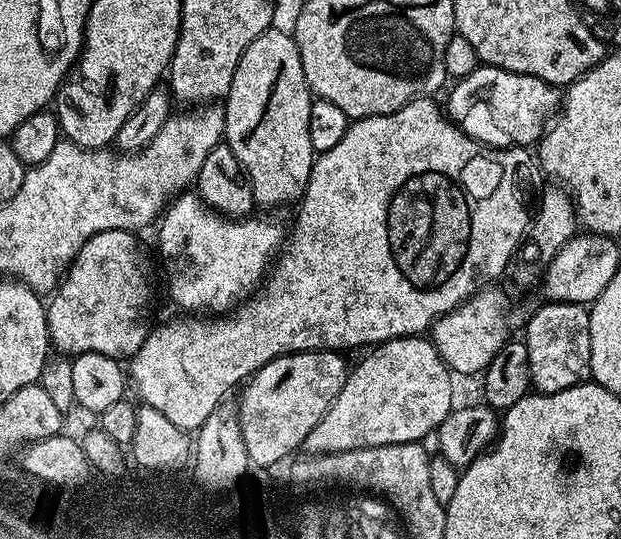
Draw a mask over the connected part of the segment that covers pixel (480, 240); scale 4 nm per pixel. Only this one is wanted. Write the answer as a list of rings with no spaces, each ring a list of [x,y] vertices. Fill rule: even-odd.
[[[430,97],[417,99],[396,109],[396,113],[355,119],[334,148],[321,152],[315,158],[306,191],[296,207],[298,216],[294,219],[294,228],[291,231],[289,228],[288,242],[284,250],[273,260],[261,286],[245,301],[239,302],[232,313],[214,317],[218,319],[182,317],[186,319],[174,319],[163,327],[155,326],[151,330],[144,345],[140,345],[140,349],[129,360],[130,367],[128,363],[128,379],[132,384],[133,394],[135,391],[145,406],[164,413],[164,417],[168,417],[168,421],[172,421],[172,425],[176,425],[180,430],[187,433],[197,432],[198,428],[204,425],[204,421],[208,421],[208,413],[223,406],[225,399],[222,398],[234,386],[237,388],[245,384],[250,376],[256,374],[264,365],[268,365],[268,361],[278,359],[281,355],[295,355],[301,351],[346,353],[349,347],[370,349],[390,339],[421,336],[429,332],[438,319],[457,309],[470,296],[474,296],[487,285],[493,284],[495,282],[493,279],[498,279],[501,275],[503,278],[507,274],[514,252],[523,242],[530,226],[531,216],[526,215],[526,207],[518,196],[518,183],[526,191],[532,190],[537,185],[540,168],[535,156],[525,147],[487,147],[485,143],[477,143],[472,137],[465,135],[454,124],[453,119],[444,114],[443,108],[439,104],[437,107],[434,102],[435,100]],[[518,167],[523,167],[519,175]]]

